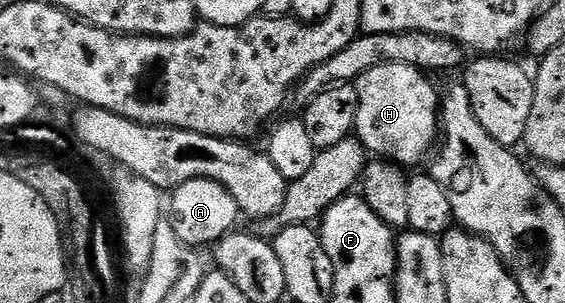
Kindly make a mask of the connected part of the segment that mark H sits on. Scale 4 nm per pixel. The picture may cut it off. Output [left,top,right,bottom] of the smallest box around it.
[355,63,439,169]

